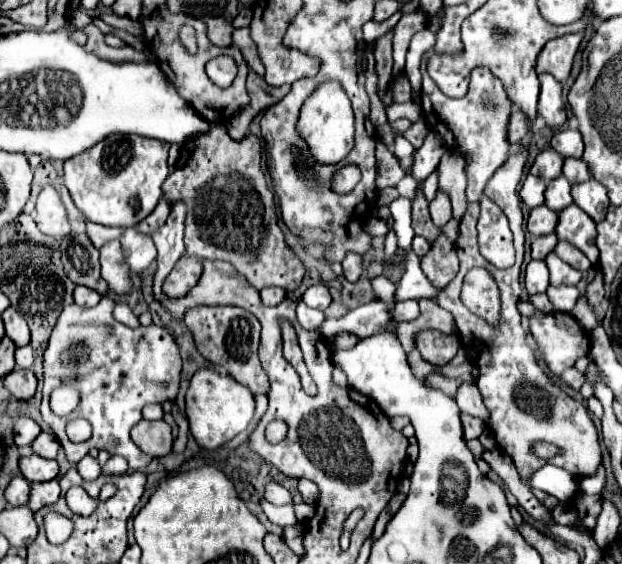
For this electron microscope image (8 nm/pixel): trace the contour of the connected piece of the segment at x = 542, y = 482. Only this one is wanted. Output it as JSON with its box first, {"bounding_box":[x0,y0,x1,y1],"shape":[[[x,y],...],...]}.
{"bounding_box":[527,464,577,502],"shape":[[[545,464],[537,470],[537,474],[529,476],[527,482],[533,482],[535,488],[555,496],[557,500],[561,502],[567,502],[577,490],[577,480],[571,472],[559,468],[559,466],[551,466],[551,464]]]}

